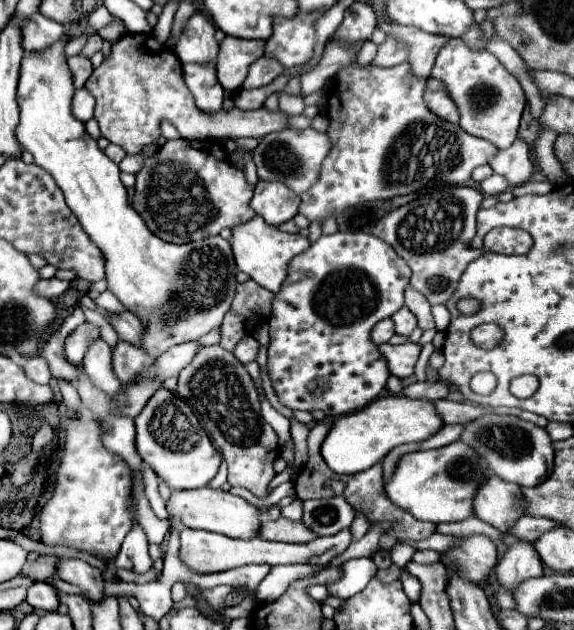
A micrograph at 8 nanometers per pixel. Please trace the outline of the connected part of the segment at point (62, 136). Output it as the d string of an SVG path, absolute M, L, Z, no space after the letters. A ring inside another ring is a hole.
M70 23L64 27L64 39L42 51L26 53L22 59L18 81L20 123L16 137L34 155L34 161L54 177L84 231L102 249L108 291L144 323L144 349L152 357L160 357L168 347L196 341L222 325L236 295L232 247L220 235L208 237L202 243L166 243L150 233L140 215L128 205L118 165L98 149L96 141L86 133L84 123L70 111L74 83L64 47L72 39L72 33ZM194 251L200 253L198 263L192 261Z

